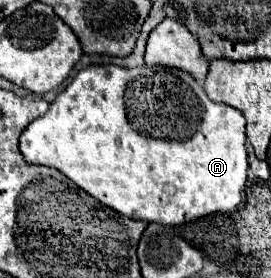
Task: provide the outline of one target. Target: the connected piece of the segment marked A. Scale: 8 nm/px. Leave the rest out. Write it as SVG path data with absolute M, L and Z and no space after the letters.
M91 65L75 75L75 79L65 87L63 93L57 95L57 99L51 103L49 111L29 123L29 127L19 137L19 149L27 163L31 165L49 165L53 169L59 169L65 177L69 177L77 187L93 195L103 205L115 209L117 213L141 219L147 223L159 223L159 225L183 225L189 221L197 221L201 217L207 217L211 213L231 213L237 209L237 205L245 197L245 183L247 183L247 151L245 151L245 119L243 115L223 103L213 103L205 91L203 81L195 81L193 75L187 71L165 67L165 65L153 65L153 67L139 67L139 69L125 69L119 65Z

